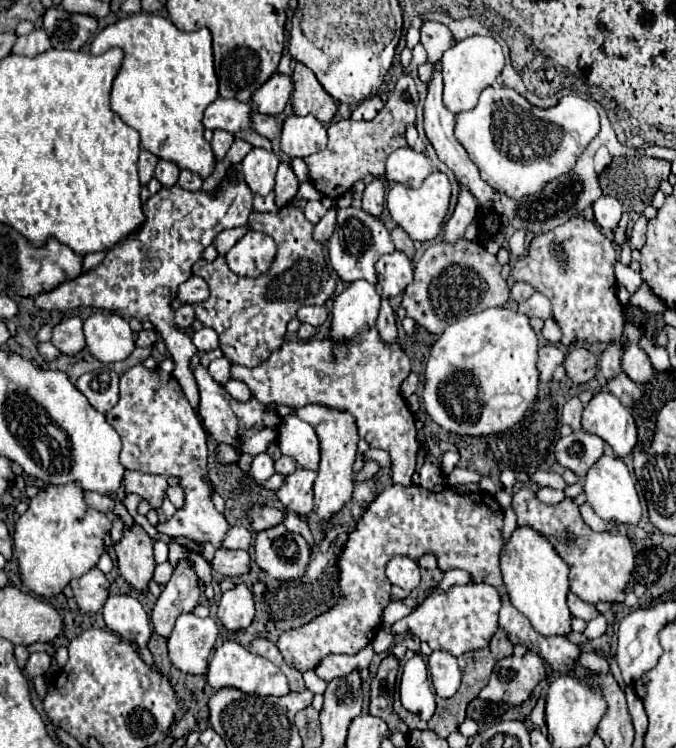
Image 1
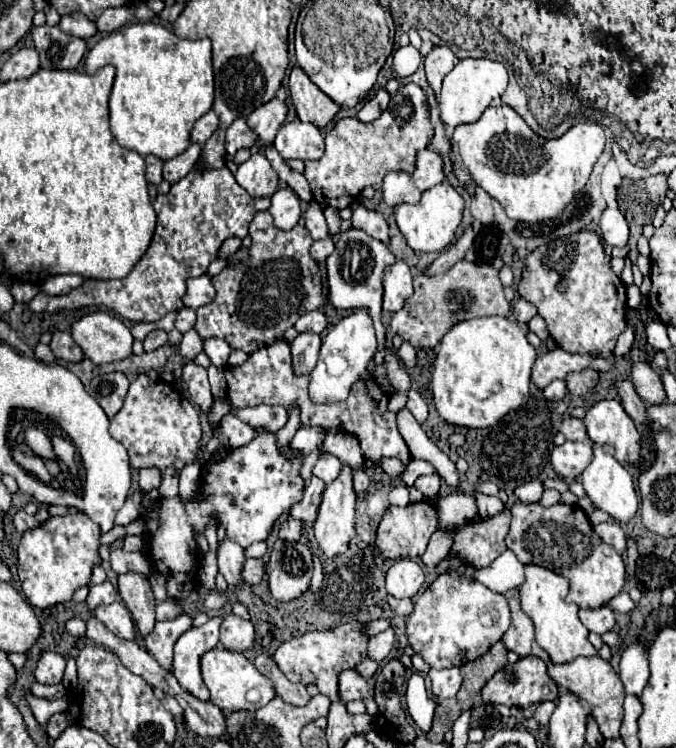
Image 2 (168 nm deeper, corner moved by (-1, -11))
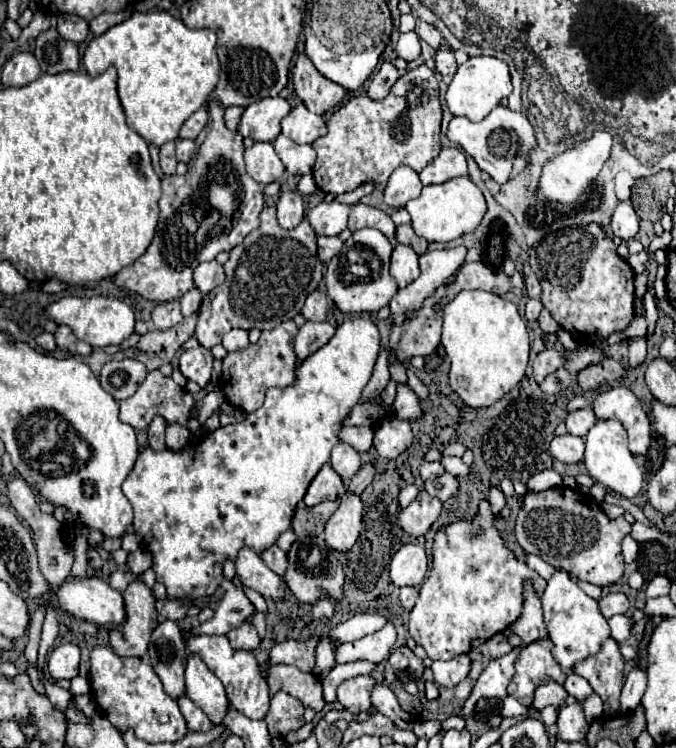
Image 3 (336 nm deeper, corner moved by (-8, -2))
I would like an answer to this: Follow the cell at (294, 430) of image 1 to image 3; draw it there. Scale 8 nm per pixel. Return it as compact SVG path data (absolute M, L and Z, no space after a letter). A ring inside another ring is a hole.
M338 444L334 446L332 450L332 460L330 460L330 466L342 476L342 480L348 484L354 474L358 472L360 468L360 454L348 446L348 444Z

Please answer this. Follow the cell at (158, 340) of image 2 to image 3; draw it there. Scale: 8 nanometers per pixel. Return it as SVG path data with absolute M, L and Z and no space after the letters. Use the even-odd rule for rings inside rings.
M164 302L164 304L158 304L152 312L152 324L154 328L158 330L170 330L172 326L176 326L178 322L182 320L182 314L180 314L180 302Z

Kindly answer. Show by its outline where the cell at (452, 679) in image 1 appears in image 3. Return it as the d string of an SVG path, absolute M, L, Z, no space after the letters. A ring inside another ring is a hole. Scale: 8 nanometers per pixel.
M466 654L446 660L446 662L434 662L432 664L432 672L434 672L434 682L446 688L456 686L458 682L462 682L468 676L470 670L470 658Z

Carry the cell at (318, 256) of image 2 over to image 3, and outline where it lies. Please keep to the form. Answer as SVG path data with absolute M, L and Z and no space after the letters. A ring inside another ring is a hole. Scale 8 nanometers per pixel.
M320 236L318 238L318 256L322 262L328 262L330 258L334 258L340 248L342 248L342 240L338 236Z

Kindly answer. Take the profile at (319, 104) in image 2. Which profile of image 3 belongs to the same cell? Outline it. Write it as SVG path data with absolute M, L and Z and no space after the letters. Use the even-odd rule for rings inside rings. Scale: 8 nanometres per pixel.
M298 54L292 68L292 80L294 90L302 98L306 108L320 116L326 114L330 108L338 106L346 96L346 90L340 84L324 78L306 54Z

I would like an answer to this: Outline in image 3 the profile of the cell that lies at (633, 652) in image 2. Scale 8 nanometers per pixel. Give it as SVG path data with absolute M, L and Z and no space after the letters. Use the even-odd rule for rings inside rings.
M634 666L630 670L630 674L626 676L626 684L622 688L622 696L620 696L620 706L626 714L630 714L632 710L636 710L636 706L640 704L640 698L646 690L646 672L640 666Z

